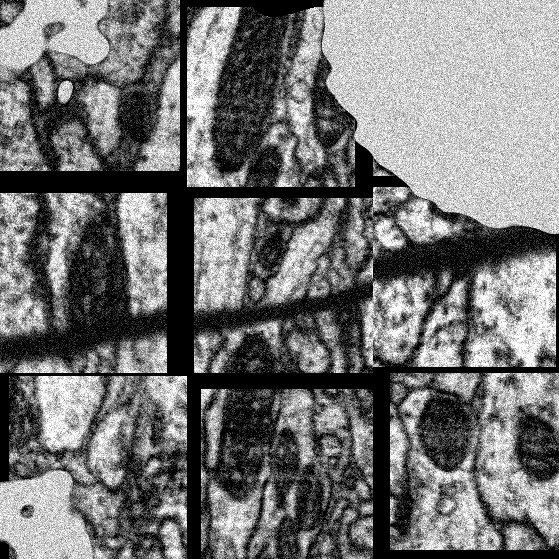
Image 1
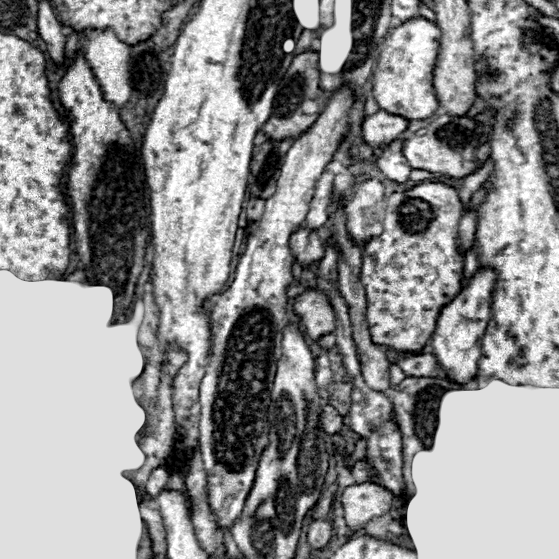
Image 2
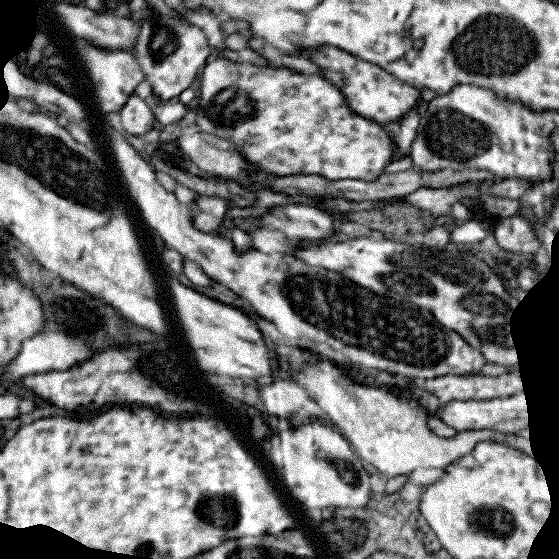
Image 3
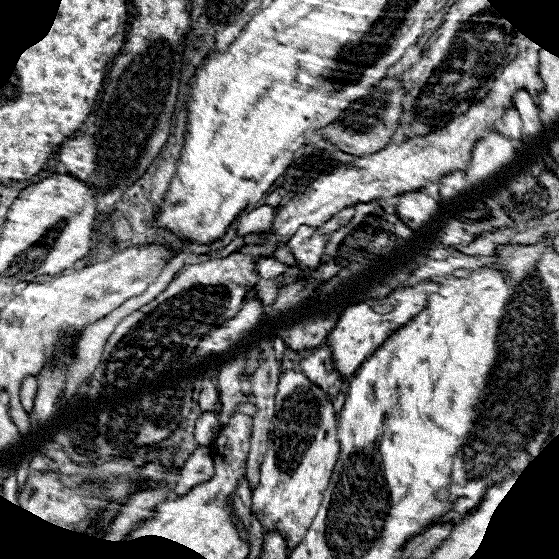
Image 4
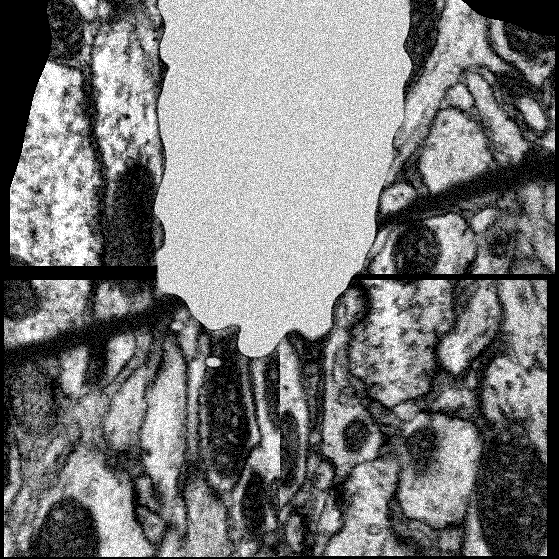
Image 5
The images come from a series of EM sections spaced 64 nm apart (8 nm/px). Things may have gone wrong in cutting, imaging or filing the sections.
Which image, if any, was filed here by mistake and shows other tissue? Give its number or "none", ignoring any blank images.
none

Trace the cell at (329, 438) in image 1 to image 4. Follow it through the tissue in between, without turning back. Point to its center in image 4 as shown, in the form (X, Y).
(209, 396)

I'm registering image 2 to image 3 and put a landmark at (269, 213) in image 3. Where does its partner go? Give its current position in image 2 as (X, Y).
(319, 282)

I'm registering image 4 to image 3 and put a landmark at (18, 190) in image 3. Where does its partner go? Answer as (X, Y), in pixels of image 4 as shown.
(357, 4)

